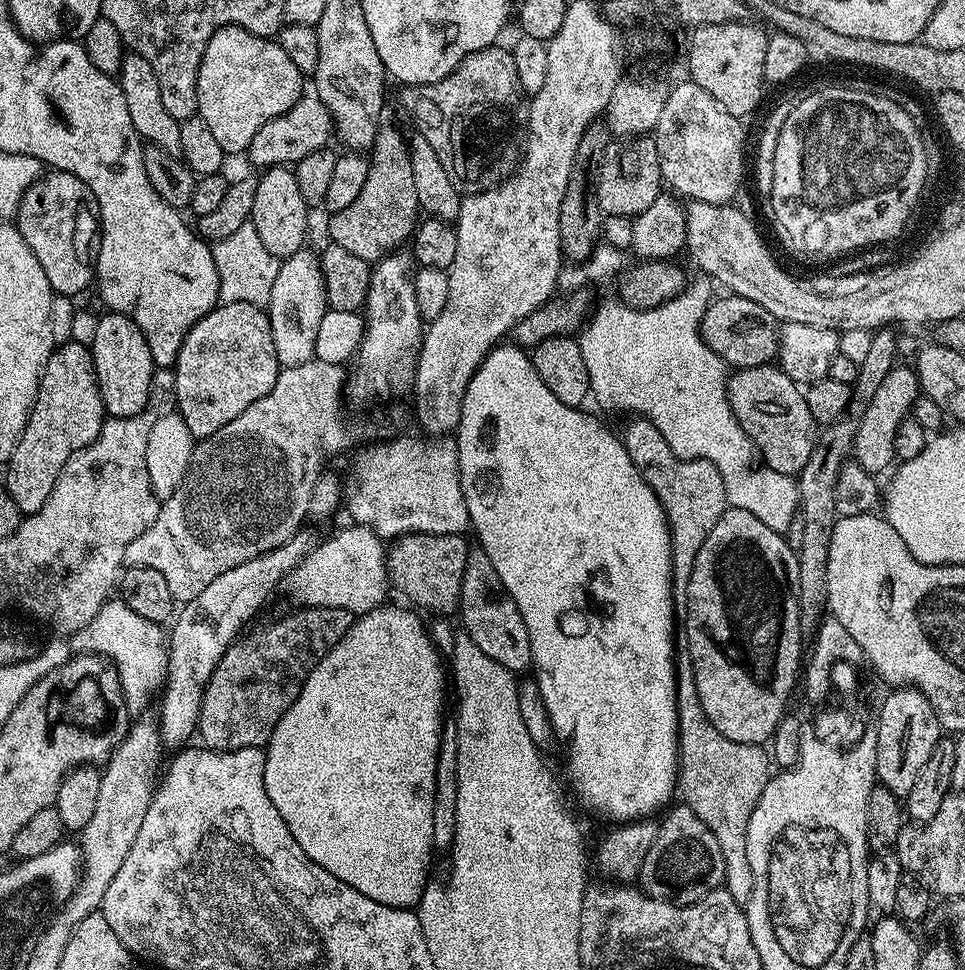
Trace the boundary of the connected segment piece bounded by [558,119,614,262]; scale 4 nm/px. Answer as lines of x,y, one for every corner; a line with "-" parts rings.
603,119
595,120
582,134
578,150
574,150
574,166
570,166
570,182
566,182
566,194
562,194
562,210
558,214
560,250
565,261
587,261
598,247
602,236
602,213
596,193
596,171
614,137

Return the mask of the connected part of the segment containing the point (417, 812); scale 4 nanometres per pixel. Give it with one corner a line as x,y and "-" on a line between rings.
392,602
385,603
379,608
370,610
363,614
357,615
351,626
346,630
346,634
336,645
333,646
327,654
324,655
314,666
314,670
310,670
310,674
306,678
306,682
302,686
302,690
298,694
298,698
294,698
294,702
286,710
286,714
282,714
282,718
274,726
272,736
264,748
264,781
266,782
266,794
270,798
270,802
274,802
278,814
282,814
282,822
286,822
286,826
290,830
290,834
294,834
294,842
298,842
298,846
302,846
302,850
317,864
322,866
322,870
330,870
330,874
334,874
334,878
338,878
342,882
346,882
346,886
354,886
354,890
358,890
358,894
366,894
366,898
374,898
374,902
382,902
382,906
394,906
395,908
415,909
419,905
422,894
426,891
430,877
428,877
428,867
432,864
432,855
434,849
432,839
434,838
434,774
438,766
438,750
440,749
440,735
444,732
446,717
444,717
444,676
446,680
446,664
442,659
442,653
432,641
429,629
424,628
424,624
415,616
415,611
407,612
404,608
395,608

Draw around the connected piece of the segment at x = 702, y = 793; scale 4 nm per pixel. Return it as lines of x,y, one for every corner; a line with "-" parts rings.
687,658
677,659
676,662
676,709
678,710
678,792
683,803
690,806
690,810
694,810
694,814
698,814
698,818
702,818
702,822
706,822
706,826
710,826
710,834
714,834
714,839
718,841
718,846
722,850
722,862
724,863
724,882
723,891
730,895
740,903
741,906
747,905
750,898
750,890
754,890
754,874
750,871
750,858
746,858
746,830
750,826
750,814
754,814
754,806
758,806
758,798
762,798
762,790
766,790
770,779
770,756
767,751
759,744
743,744
742,742
734,742
730,738
726,738
722,733
714,727
706,718
706,714
700,705
698,698
698,686
694,682
694,670
692,669
692,661

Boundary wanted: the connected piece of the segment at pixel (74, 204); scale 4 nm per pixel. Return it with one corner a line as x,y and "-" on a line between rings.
45,171
40,179
28,187
26,194
22,194
22,202
14,217
14,226
22,234
26,246
34,250
34,258
38,258
55,295
76,298
79,297
79,292
93,287
100,249
100,211
94,194
90,194
90,186
86,186
82,178
74,178
74,174
69,172

